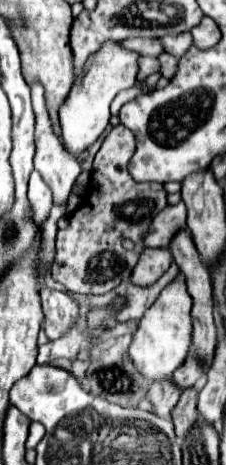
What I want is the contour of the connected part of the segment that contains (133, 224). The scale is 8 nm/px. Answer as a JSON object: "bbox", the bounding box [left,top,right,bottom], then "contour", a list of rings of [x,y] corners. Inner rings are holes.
{"bbox":[51,125,167,295],"contour":[[[115,125],[95,155],[93,177],[85,197],[81,197],[81,205],[69,217],[67,229],[57,231],[57,255],[51,275],[71,293],[103,295],[129,279],[143,251],[141,237],[153,213],[167,207],[167,193],[161,183],[137,183],[131,179],[127,163],[133,151],[133,133],[123,125]]]}

